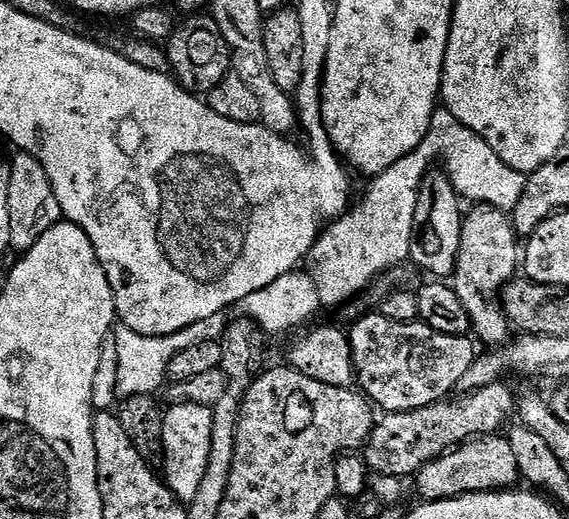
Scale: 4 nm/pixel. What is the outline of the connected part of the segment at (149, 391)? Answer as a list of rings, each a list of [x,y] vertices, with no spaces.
[[[222,311],[213,313],[213,317],[193,321],[193,325],[168,335],[146,335],[122,325],[116,326],[113,331],[113,338],[117,341],[116,396],[120,400],[125,400],[138,395],[155,395],[162,392],[168,382],[169,361],[173,361],[173,357],[177,357],[177,353],[181,353],[182,350],[189,349],[193,345],[205,345],[205,341],[220,342],[228,322],[228,312]]]

